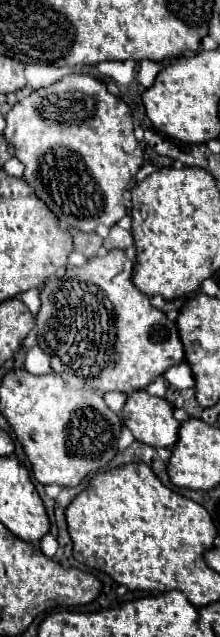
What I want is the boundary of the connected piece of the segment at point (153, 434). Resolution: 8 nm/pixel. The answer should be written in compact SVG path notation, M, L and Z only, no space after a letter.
M144 390L132 392L120 418L142 444L172 448L178 442L180 422L174 418L174 408L166 398L150 396Z

